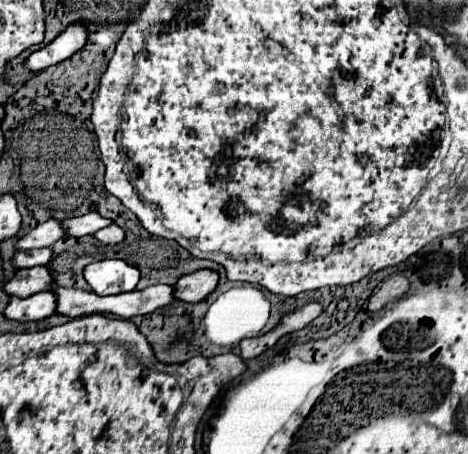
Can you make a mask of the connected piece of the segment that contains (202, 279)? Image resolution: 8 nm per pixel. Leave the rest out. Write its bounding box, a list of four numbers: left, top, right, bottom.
[175,270,219,302]

